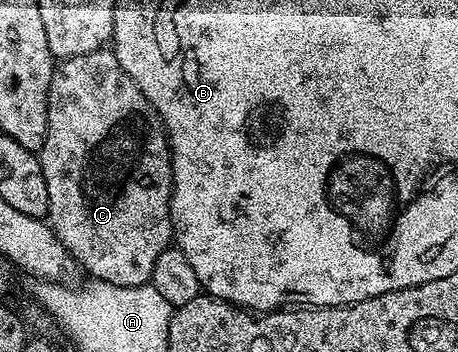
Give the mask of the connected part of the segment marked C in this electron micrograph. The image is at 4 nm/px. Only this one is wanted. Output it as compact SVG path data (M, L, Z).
M102 48L95 52L83 52L83 56L62 58L56 63L51 76L51 88L47 96L47 136L43 140L43 148L39 151L43 180L47 180L47 200L49 212L47 221L52 226L55 236L67 248L74 263L89 273L90 279L107 284L120 286L144 286L152 279L155 260L159 260L159 252L170 249L173 242L173 225L169 215L169 205L173 195L173 156L169 152L169 135L165 132L165 125L155 108L139 92L139 84L123 72L123 64L113 55L112 49Z

